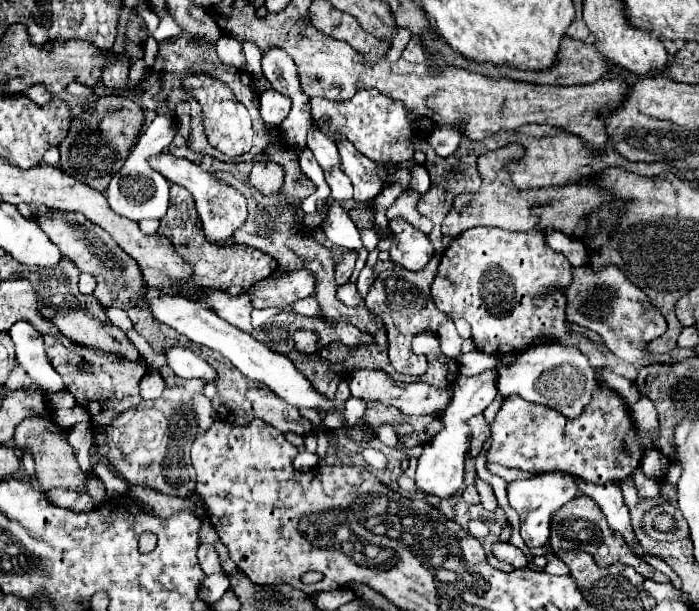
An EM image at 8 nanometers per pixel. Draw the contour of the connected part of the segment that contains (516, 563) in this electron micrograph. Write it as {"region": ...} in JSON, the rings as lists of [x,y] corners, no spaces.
{"region":[[[511,542],[493,544],[493,556],[503,560],[503,562],[507,562],[507,564],[511,564],[513,568],[525,568],[527,566],[525,554],[517,546],[513,546]]]}

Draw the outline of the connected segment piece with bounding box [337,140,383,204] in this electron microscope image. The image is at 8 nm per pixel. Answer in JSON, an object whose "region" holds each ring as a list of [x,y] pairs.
{"region":[[[347,140],[337,144],[337,148],[339,148],[341,162],[343,162],[343,172],[353,182],[355,200],[361,204],[371,202],[383,188],[383,182],[377,174],[377,166],[373,164],[373,160],[361,156],[361,152],[357,152],[353,144],[349,144]]]}

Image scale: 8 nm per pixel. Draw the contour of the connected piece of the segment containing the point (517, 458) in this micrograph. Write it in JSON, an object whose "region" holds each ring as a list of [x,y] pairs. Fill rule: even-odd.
{"region":[[[597,386],[589,406],[573,420],[553,408],[523,400],[517,394],[507,396],[495,416],[495,422],[491,424],[491,448],[489,448],[487,460],[507,466],[507,468],[519,468],[529,474],[565,472],[565,474],[573,474],[585,482],[609,484],[609,482],[621,482],[621,480],[629,478],[639,468],[639,464],[643,460],[643,446],[637,440],[637,430],[635,430],[635,424],[631,418],[631,410],[623,402],[623,398],[611,388]]]}

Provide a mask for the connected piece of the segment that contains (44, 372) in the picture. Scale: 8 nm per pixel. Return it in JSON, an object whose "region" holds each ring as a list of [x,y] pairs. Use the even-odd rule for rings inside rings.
{"region":[[[19,320],[9,328],[9,336],[15,344],[19,366],[23,366],[27,370],[27,374],[33,378],[33,382],[45,394],[61,392],[65,388],[63,378],[49,364],[45,350],[43,350],[41,334],[29,322]]]}

